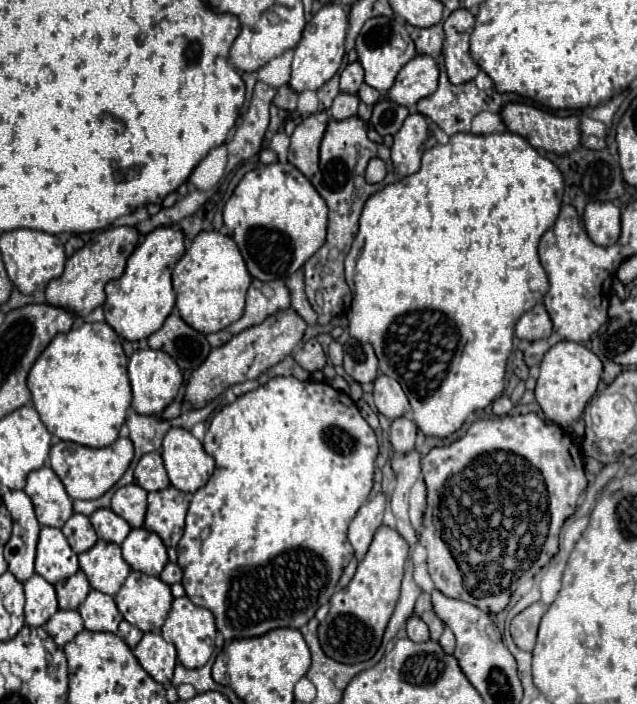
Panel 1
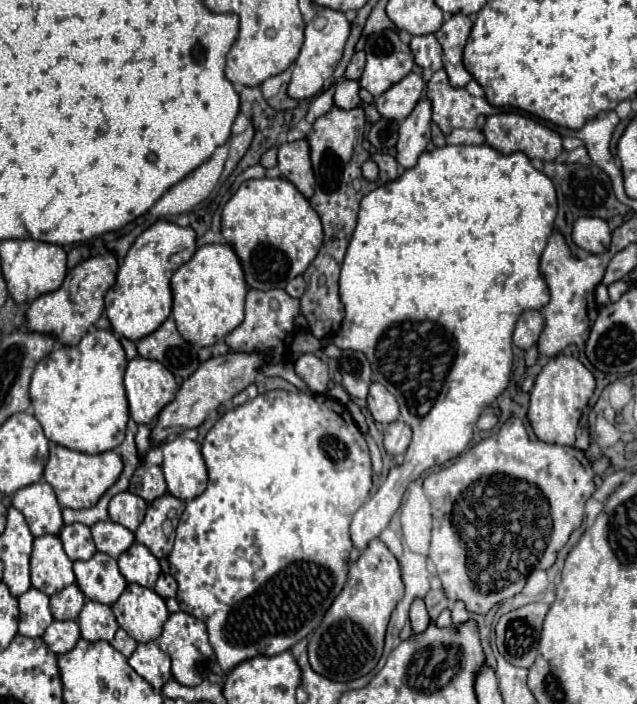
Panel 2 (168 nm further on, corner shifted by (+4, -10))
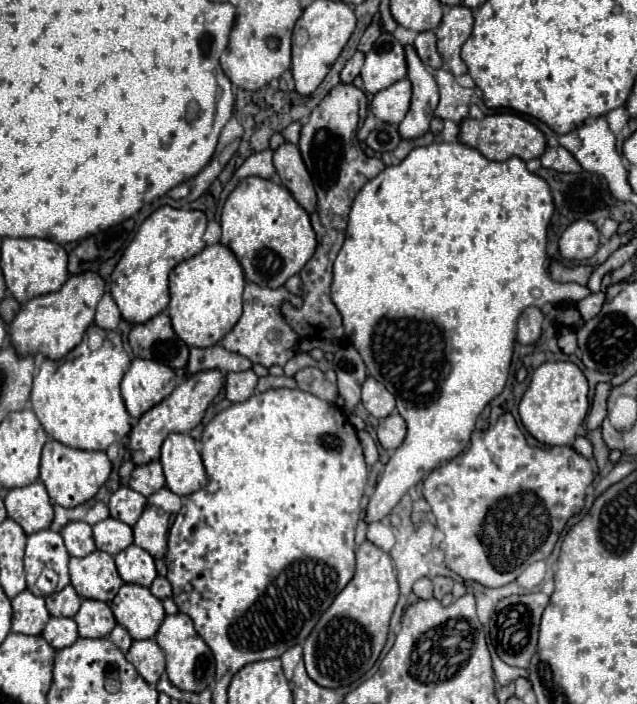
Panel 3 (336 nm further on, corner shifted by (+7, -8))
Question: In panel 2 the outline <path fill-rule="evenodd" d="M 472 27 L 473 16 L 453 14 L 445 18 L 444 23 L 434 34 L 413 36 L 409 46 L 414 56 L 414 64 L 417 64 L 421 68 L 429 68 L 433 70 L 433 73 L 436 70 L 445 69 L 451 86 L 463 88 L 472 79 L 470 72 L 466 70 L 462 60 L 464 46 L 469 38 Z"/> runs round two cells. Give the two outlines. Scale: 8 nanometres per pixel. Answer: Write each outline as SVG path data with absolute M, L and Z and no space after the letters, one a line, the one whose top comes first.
M453 14L447 16L439 30L434 33L442 49L444 69L453 87L463 88L472 79L462 60L464 46L472 27L473 16Z
M434 34L413 36L409 46L414 56L414 64L429 68L433 73L444 69L442 49Z

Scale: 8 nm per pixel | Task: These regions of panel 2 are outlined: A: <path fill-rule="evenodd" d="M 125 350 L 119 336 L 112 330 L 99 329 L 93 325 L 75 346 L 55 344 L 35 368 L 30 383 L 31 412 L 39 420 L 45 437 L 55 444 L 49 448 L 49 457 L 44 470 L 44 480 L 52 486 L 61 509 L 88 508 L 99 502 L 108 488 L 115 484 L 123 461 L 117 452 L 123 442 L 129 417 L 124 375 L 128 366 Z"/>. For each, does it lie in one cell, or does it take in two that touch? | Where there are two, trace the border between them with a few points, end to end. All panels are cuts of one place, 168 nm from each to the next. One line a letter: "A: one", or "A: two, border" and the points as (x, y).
A: two, border (55, 444), (58, 443), (85, 453), (116, 450)

